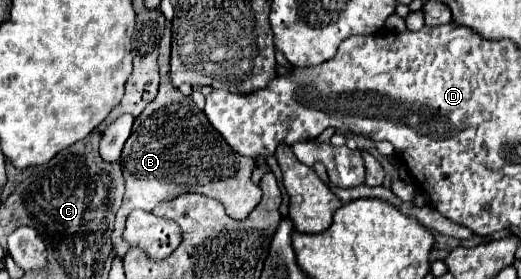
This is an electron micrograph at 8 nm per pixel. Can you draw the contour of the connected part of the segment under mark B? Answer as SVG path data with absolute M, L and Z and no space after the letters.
M170 23L166 25L166 31L164 31L162 41L160 41L158 65L160 65L160 91L158 91L156 99L134 119L132 135L128 137L124 151L122 151L122 157L120 157L122 173L126 177L126 195L124 195L122 207L118 209L116 225L114 225L114 233L112 233L112 243L114 243L116 255L126 255L126 251L128 251L128 245L122 239L122 231L124 231L126 217L134 209L154 209L162 201L172 201L174 197L178 197L182 193L198 191L202 195L218 199L230 217L246 219L248 213L262 199L262 189L258 185L254 185L250 179L254 159L242 157L236 151L232 151L230 145L218 135L218 131L212 129L204 111L200 111L190 97L184 97L174 85L170 85L170 75L168 75L168 71L170 71Z

